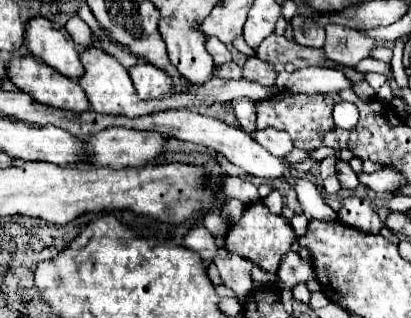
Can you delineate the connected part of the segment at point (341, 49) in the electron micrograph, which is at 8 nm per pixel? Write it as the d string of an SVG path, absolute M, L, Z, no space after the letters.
M331 24L325 27L326 38L323 52L329 60L345 64L345 66L353 66L357 62L361 62L363 58L369 56L369 50L375 44L385 44L389 48L395 46L395 42L381 42L381 40L371 40L365 34L361 34L359 30L351 30L351 28Z

